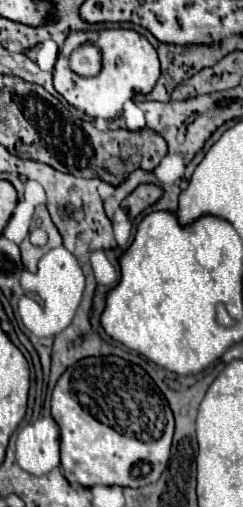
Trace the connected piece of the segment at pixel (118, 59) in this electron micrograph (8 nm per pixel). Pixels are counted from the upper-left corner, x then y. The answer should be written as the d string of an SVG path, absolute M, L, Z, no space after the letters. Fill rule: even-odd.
M105 28L97 36L97 46L101 48L101 54L103 54L101 72L93 78L81 78L69 68L69 54L87 40L95 42L95 30L89 30L89 32L75 30L65 38L65 44L59 50L59 58L53 70L53 84L55 84L55 90L77 110L89 114L91 118L111 120L117 116L117 112L123 108L123 104L129 98L137 94L149 94L153 90L159 78L159 58L155 48L149 44L149 40L139 32L125 30L125 28Z

